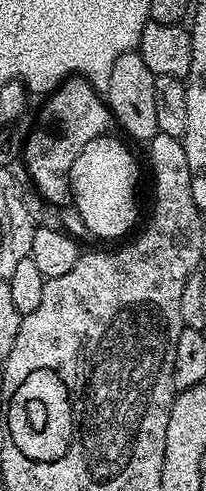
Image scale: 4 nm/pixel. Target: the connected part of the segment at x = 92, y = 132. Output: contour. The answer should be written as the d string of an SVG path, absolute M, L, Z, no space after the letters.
M71 76L59 82L46 100L34 126L32 122L29 127L21 161L27 174L30 175L37 197L43 203L51 207L52 205L69 207L72 202L70 196L72 164L76 164L76 156L84 152L84 144L88 144L88 140L101 138L109 131L106 129L112 126L112 115L103 95L94 89L88 79L81 76Z

